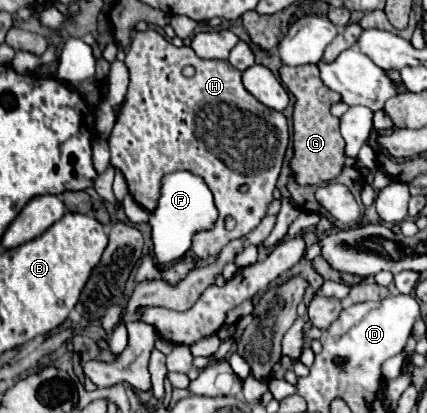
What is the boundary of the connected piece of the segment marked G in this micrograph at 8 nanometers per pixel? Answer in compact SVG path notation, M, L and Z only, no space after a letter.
M306 64L306 66L282 66L280 68L280 80L284 82L284 86L296 96L296 104L294 104L294 116L292 116L292 124L294 124L294 134L292 134L292 142L294 142L294 158L290 162L292 172L296 174L298 184L324 184L334 180L346 160L346 152L344 152L344 138L340 134L340 120L336 116L330 114L330 108L340 100L340 94L332 92L322 80L320 80L320 70L314 64Z

